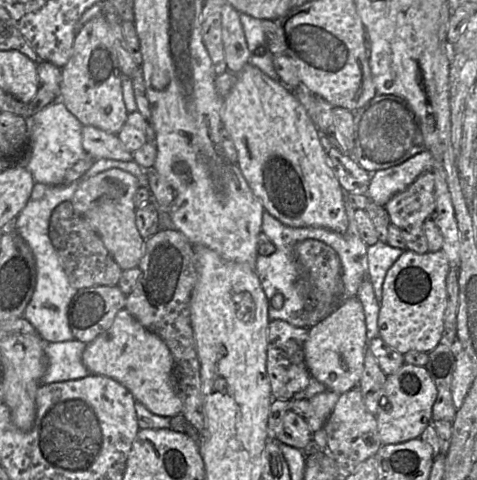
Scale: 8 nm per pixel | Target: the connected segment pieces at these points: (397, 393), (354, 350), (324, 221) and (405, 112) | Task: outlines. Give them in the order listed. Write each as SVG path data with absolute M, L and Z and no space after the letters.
M404 364L394 374L387 377L383 387L383 407L375 415L380 440L383 445L401 444L420 438L425 428L432 422L432 407L437 397L437 389L425 366Z
M357 297L348 298L327 318L311 327L305 342L305 362L312 378L326 387L326 390L344 394L355 388L362 377L364 357L367 350L365 315L361 301Z
M247 63L236 74L236 82L224 98L221 123L233 140L238 154L236 164L265 212L289 227L322 227L338 233L347 230L345 192L328 160L319 131L290 88Z
M376 94L354 113L354 147L351 157L371 174L400 165L427 150L419 121L398 95Z

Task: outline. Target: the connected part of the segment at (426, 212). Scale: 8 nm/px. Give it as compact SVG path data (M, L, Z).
M433 171L422 173L405 190L395 194L385 208L391 224L401 231L406 250L418 254L429 252L423 226L425 219L436 210Z

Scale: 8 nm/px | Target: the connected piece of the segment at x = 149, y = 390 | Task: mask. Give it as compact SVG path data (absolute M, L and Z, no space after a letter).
M127 310L117 312L111 325L86 347L82 362L90 374L106 376L121 383L136 401L149 411L164 417L174 417L182 412L173 359L170 350L155 333L145 328Z

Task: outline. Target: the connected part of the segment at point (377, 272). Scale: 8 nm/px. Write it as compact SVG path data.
M381 241L368 247L368 278L372 283L377 301L382 299L382 287L385 276L404 250L394 248Z

